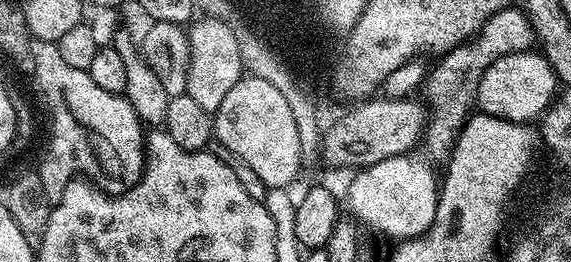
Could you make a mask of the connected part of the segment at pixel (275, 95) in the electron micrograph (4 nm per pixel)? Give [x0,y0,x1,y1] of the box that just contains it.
[212,74,303,189]

